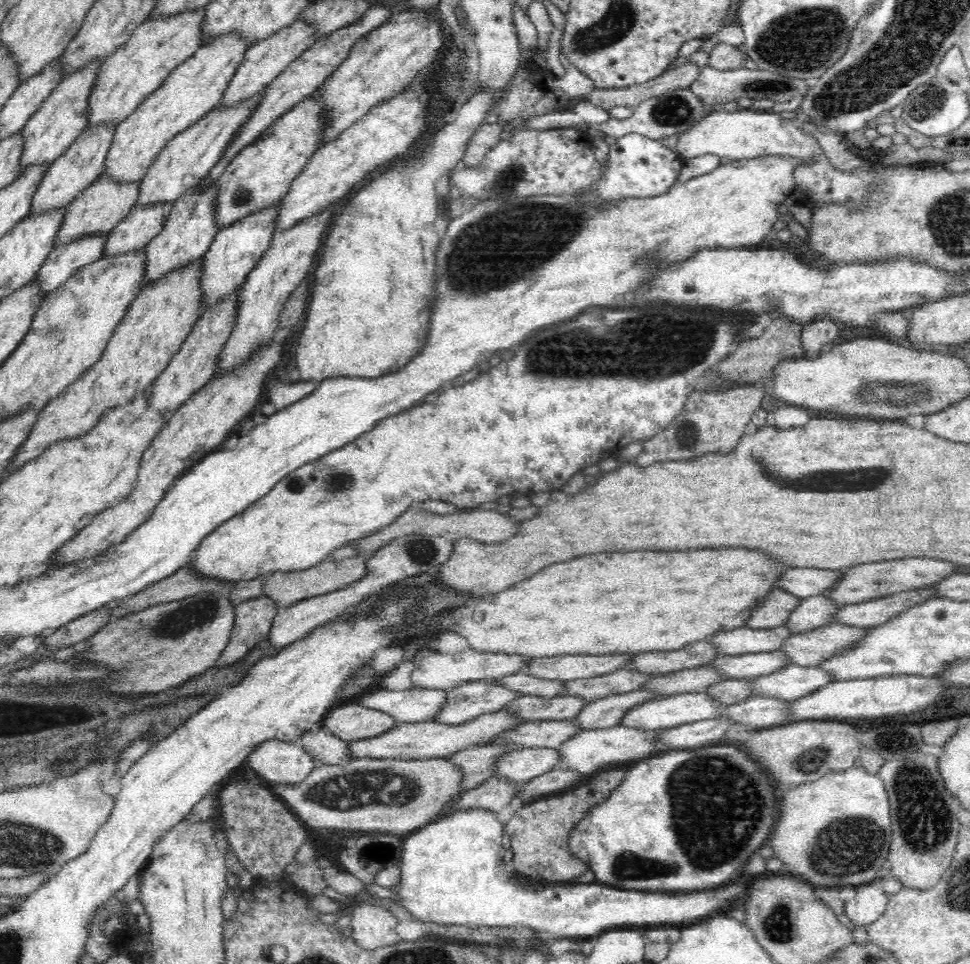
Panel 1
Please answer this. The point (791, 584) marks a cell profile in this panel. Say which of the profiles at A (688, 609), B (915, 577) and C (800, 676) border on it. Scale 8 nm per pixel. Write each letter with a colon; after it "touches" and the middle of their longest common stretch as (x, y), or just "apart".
A: touches (783, 575)
B: touches (837, 584)
C: apart

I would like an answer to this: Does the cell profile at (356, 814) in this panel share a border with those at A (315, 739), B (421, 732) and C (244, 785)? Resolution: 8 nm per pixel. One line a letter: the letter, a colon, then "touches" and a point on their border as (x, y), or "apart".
A: touches (331, 763)
B: touches (397, 758)
C: touches (291, 810)

